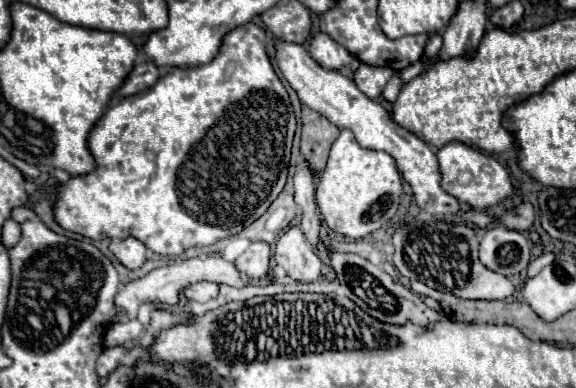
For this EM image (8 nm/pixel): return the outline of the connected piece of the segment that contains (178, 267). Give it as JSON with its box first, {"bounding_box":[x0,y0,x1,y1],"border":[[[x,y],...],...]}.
{"bounding_box":[114,254,274,322],"border":[[[210,254],[206,258],[188,258],[188,260],[182,260],[182,262],[174,262],[174,264],[156,268],[156,270],[148,272],[146,276],[138,278],[138,280],[132,280],[132,282],[124,284],[122,290],[116,294],[118,314],[116,314],[116,320],[114,322],[134,320],[136,318],[136,312],[138,312],[138,306],[144,304],[144,302],[176,304],[180,292],[188,284],[200,282],[200,280],[208,280],[208,282],[216,282],[216,284],[228,284],[228,286],[234,286],[234,288],[244,288],[244,286],[268,286],[268,284],[274,282],[274,276],[272,274],[266,274],[262,278],[246,278],[244,274],[238,272],[238,268],[236,268],[234,262],[224,260],[220,254]]]}

